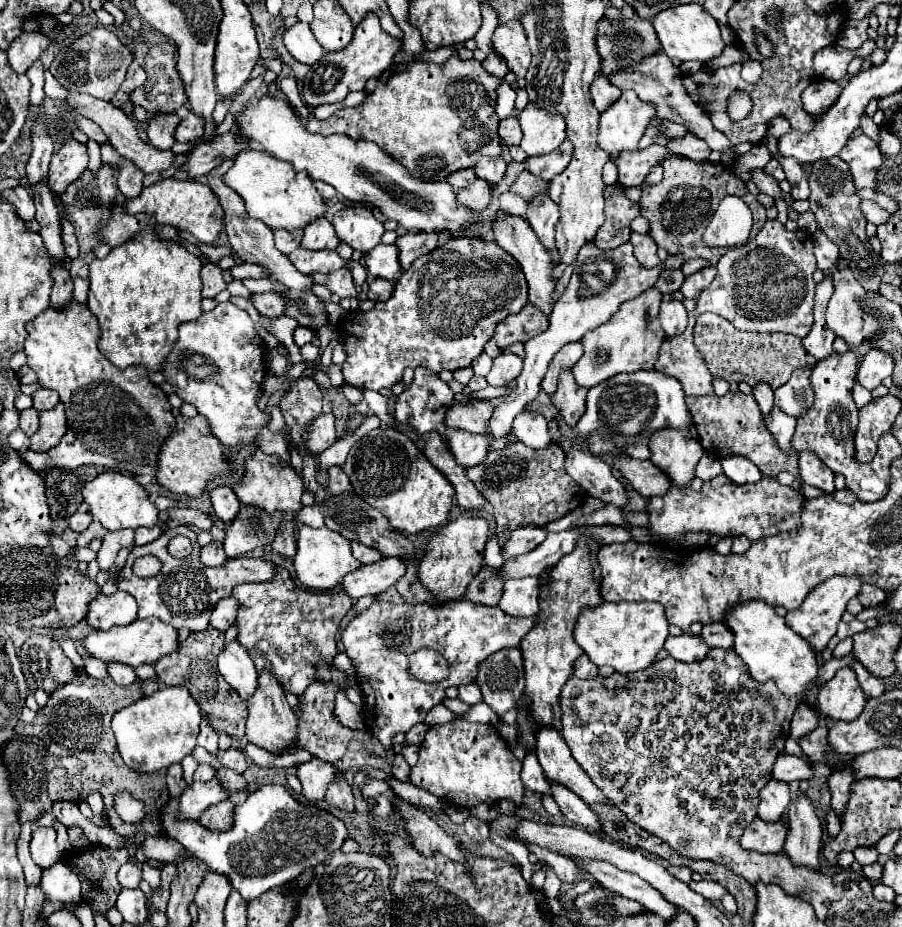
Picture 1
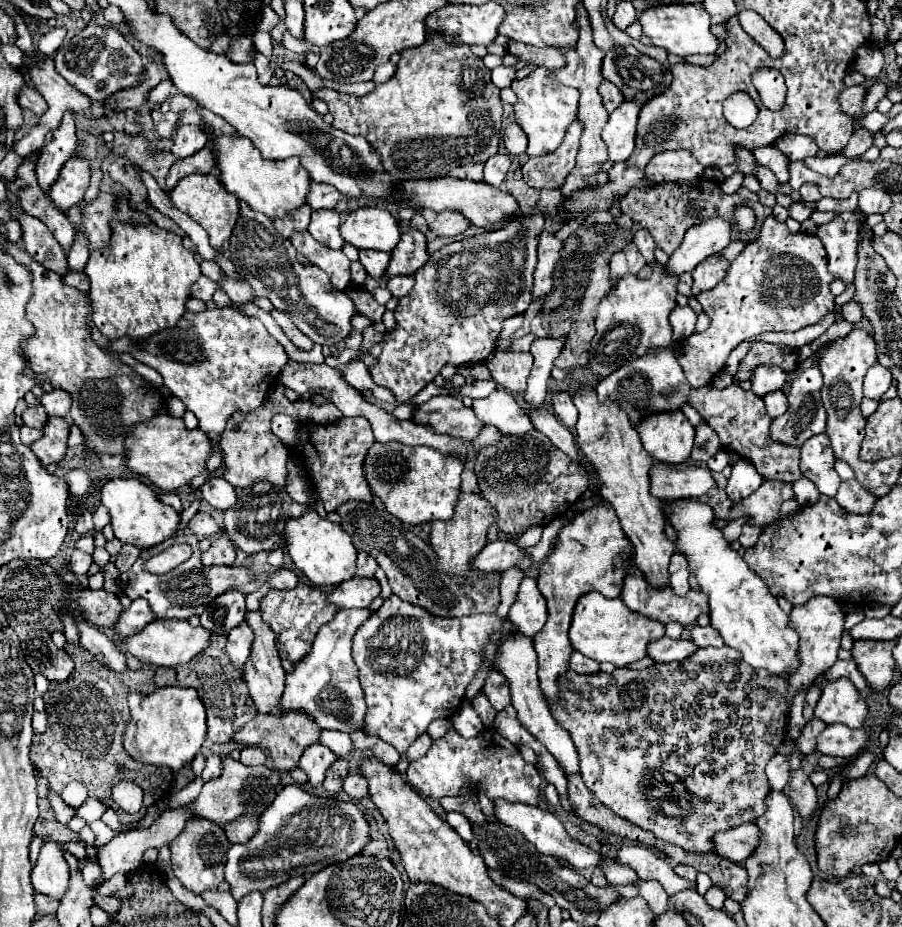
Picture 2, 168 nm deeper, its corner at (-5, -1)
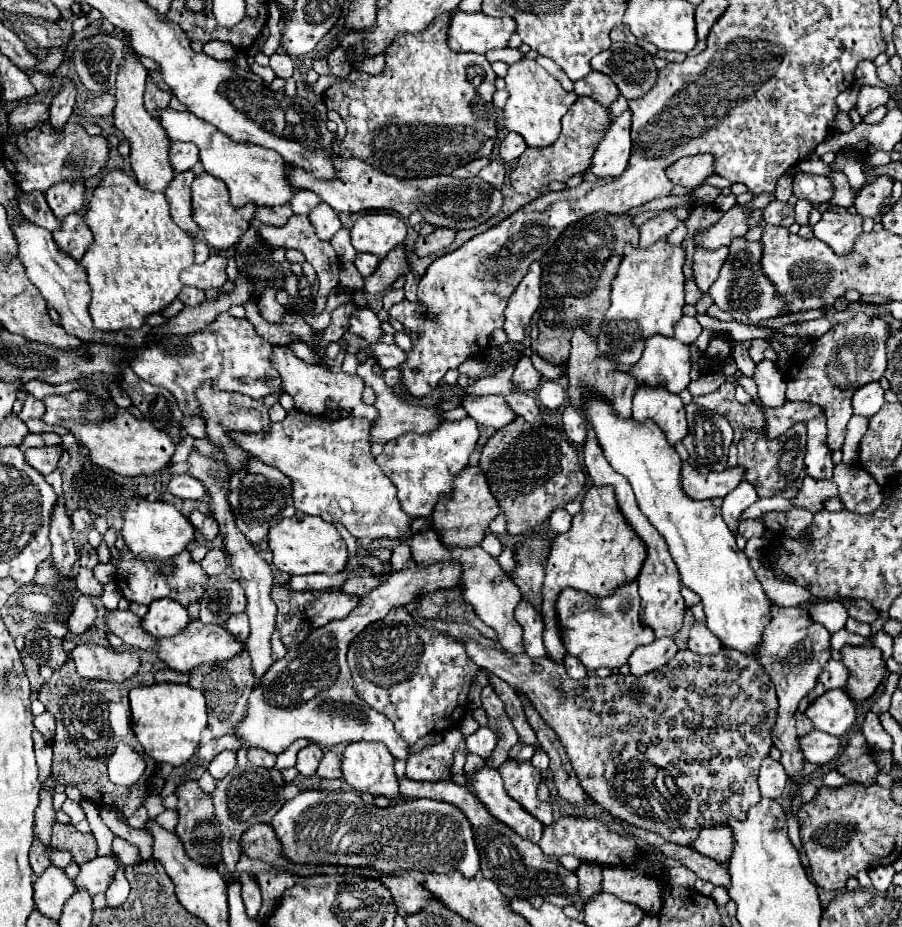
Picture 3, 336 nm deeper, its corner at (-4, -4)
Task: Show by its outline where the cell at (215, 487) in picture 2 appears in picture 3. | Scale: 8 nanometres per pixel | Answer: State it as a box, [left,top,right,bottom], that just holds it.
[167,475,207,499]

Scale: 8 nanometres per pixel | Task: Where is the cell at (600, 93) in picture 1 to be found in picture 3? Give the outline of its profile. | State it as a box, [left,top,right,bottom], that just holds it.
[574,71,619,107]

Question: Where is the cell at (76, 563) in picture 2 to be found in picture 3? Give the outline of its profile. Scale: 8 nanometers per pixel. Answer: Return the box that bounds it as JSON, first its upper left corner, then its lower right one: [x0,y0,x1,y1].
[75,567,103,597]

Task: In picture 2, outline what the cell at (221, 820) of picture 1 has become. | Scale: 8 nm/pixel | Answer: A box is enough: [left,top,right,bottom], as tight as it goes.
[226,816,258,844]

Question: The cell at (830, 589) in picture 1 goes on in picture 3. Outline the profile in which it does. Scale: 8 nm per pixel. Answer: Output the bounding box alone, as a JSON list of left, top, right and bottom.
[757,605,831,779]

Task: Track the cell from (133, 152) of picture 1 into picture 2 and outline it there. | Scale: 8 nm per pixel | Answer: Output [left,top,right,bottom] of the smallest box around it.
[14,52,90,156]

